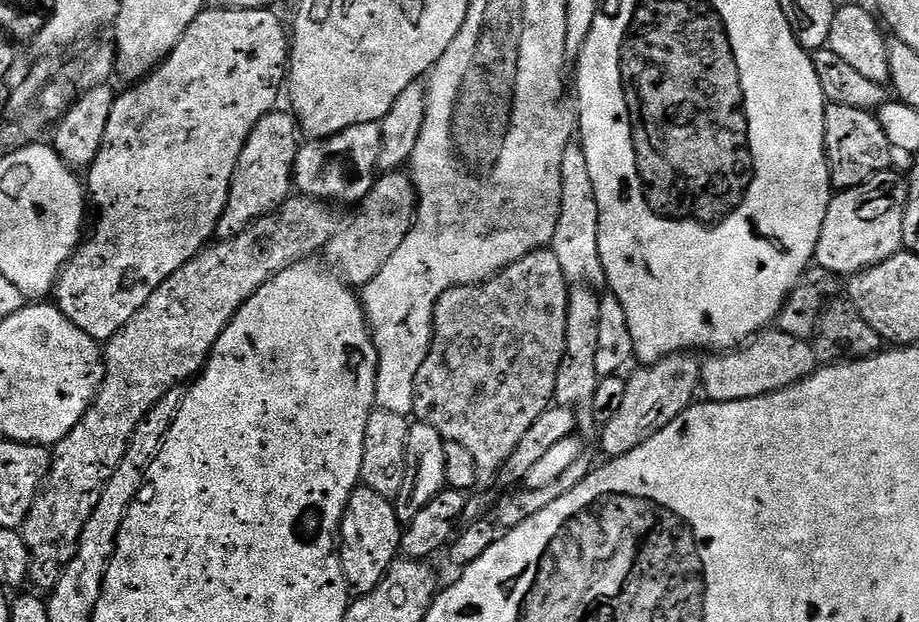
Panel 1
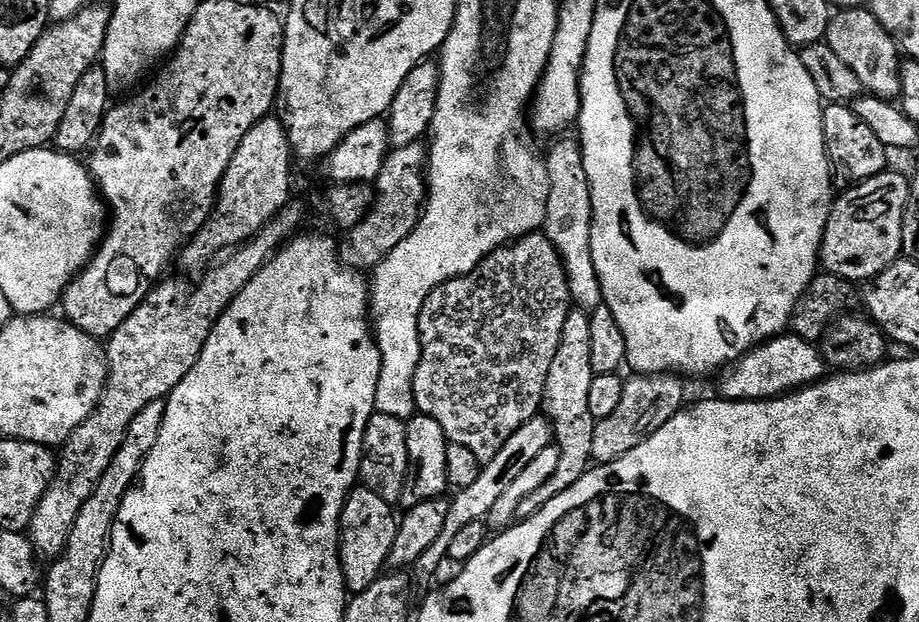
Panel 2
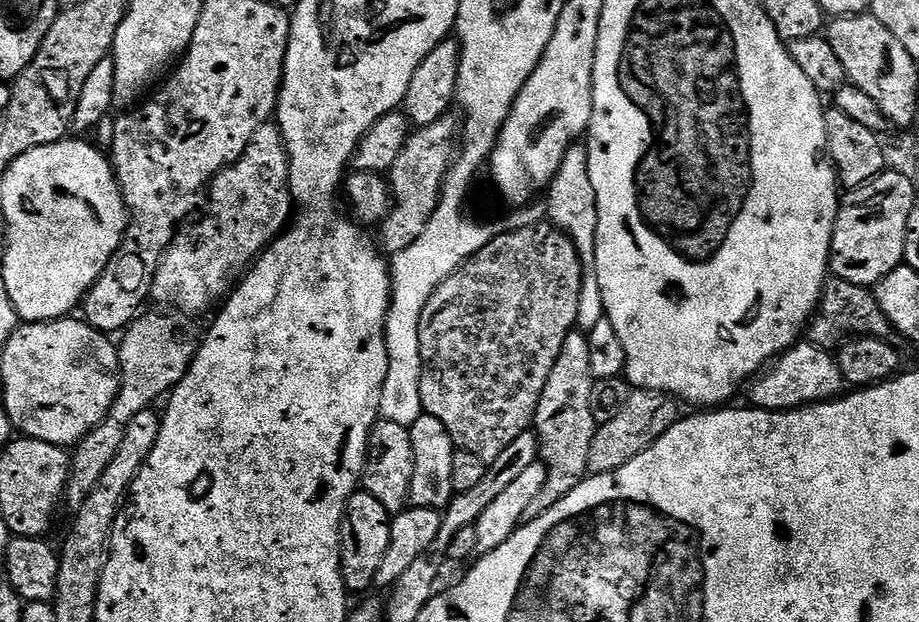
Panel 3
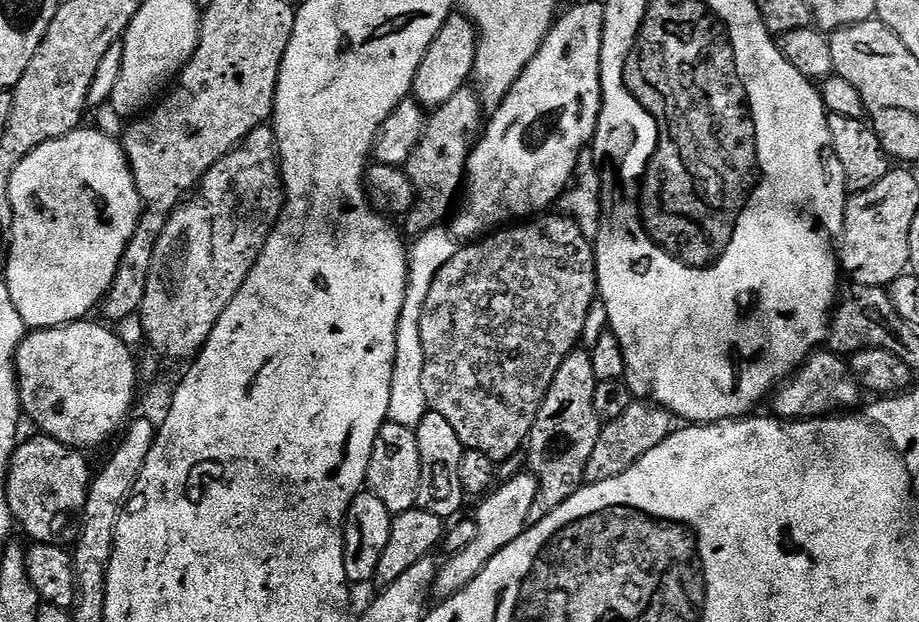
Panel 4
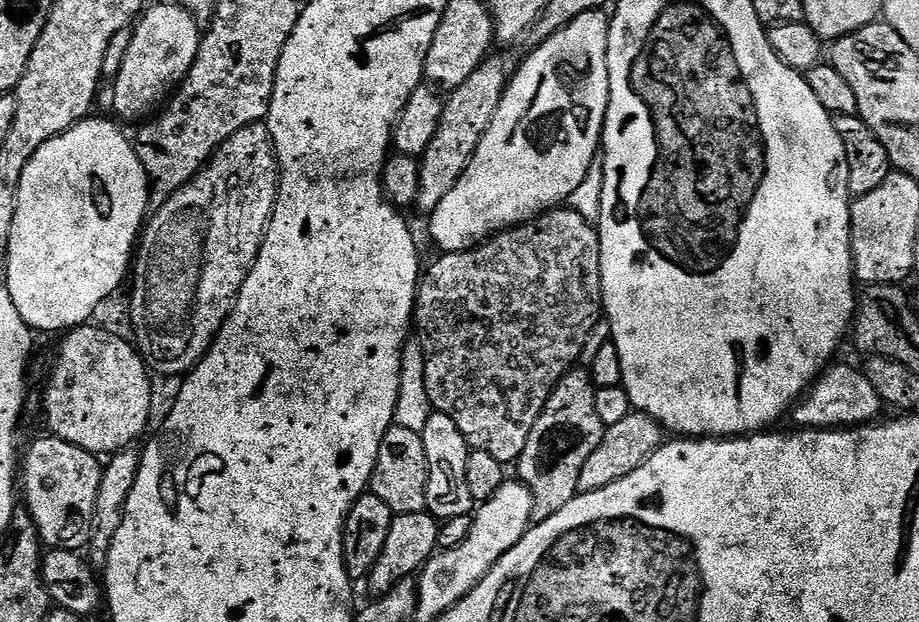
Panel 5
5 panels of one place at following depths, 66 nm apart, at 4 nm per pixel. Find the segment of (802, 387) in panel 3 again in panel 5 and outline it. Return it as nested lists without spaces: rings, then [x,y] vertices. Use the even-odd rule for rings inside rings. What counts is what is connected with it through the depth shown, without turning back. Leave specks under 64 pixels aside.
[[[833,362],[817,376],[808,391],[796,401],[790,417],[800,430],[840,430],[845,426],[868,426],[881,415],[882,401],[859,367]]]

